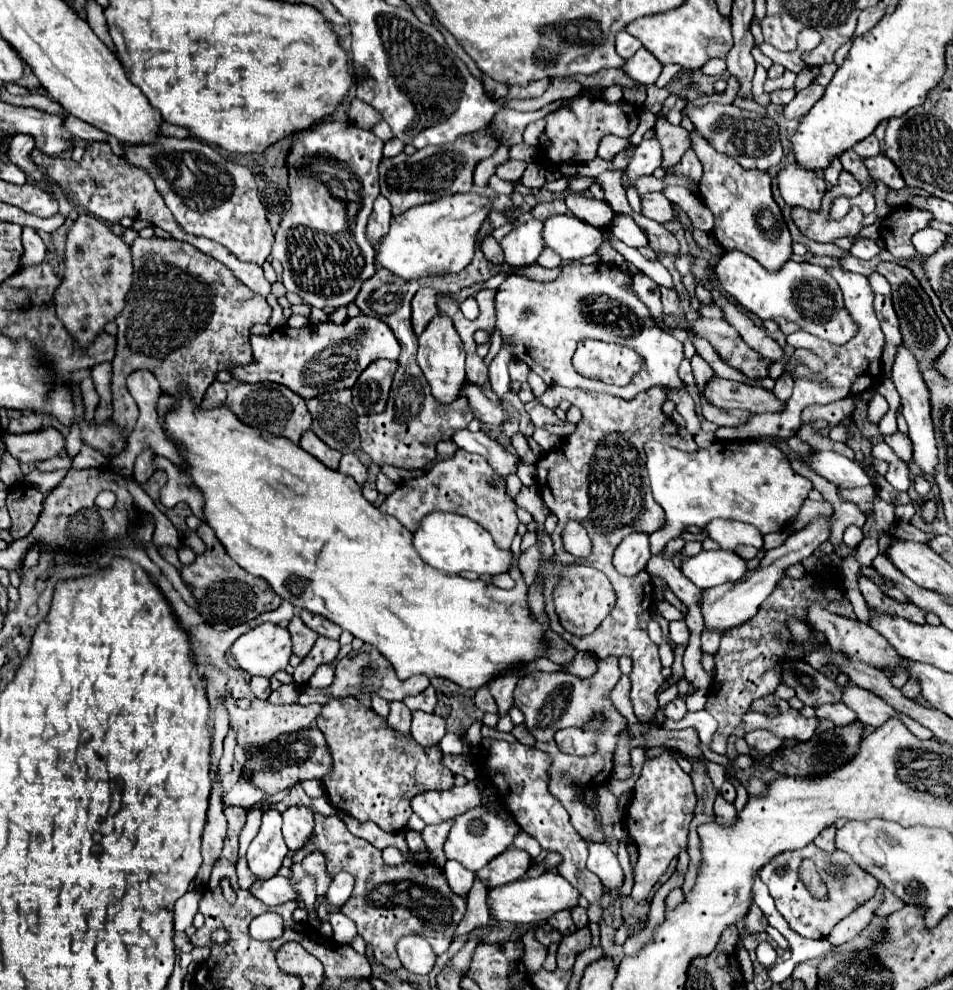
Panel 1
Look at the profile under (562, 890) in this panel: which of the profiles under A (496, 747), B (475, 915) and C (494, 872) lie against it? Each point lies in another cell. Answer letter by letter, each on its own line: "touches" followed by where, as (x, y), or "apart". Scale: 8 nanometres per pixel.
A: touches (568, 881)
B: touches (487, 905)
C: touches (506, 884)

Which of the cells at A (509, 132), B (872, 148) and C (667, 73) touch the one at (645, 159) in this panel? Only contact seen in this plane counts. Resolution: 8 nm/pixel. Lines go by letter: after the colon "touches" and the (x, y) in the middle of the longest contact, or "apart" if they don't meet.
A: apart
B: apart
C: apart

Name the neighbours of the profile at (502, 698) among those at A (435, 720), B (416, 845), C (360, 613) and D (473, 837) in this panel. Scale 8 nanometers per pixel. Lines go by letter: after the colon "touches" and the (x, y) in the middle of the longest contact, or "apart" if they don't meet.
A: apart
B: apart
C: touches (504, 673)
D: apart

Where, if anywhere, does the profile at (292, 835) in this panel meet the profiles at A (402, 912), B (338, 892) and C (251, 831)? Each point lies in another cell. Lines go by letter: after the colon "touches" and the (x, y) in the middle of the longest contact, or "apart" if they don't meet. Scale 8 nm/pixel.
A: touches (313, 822)
B: apart
C: apart

